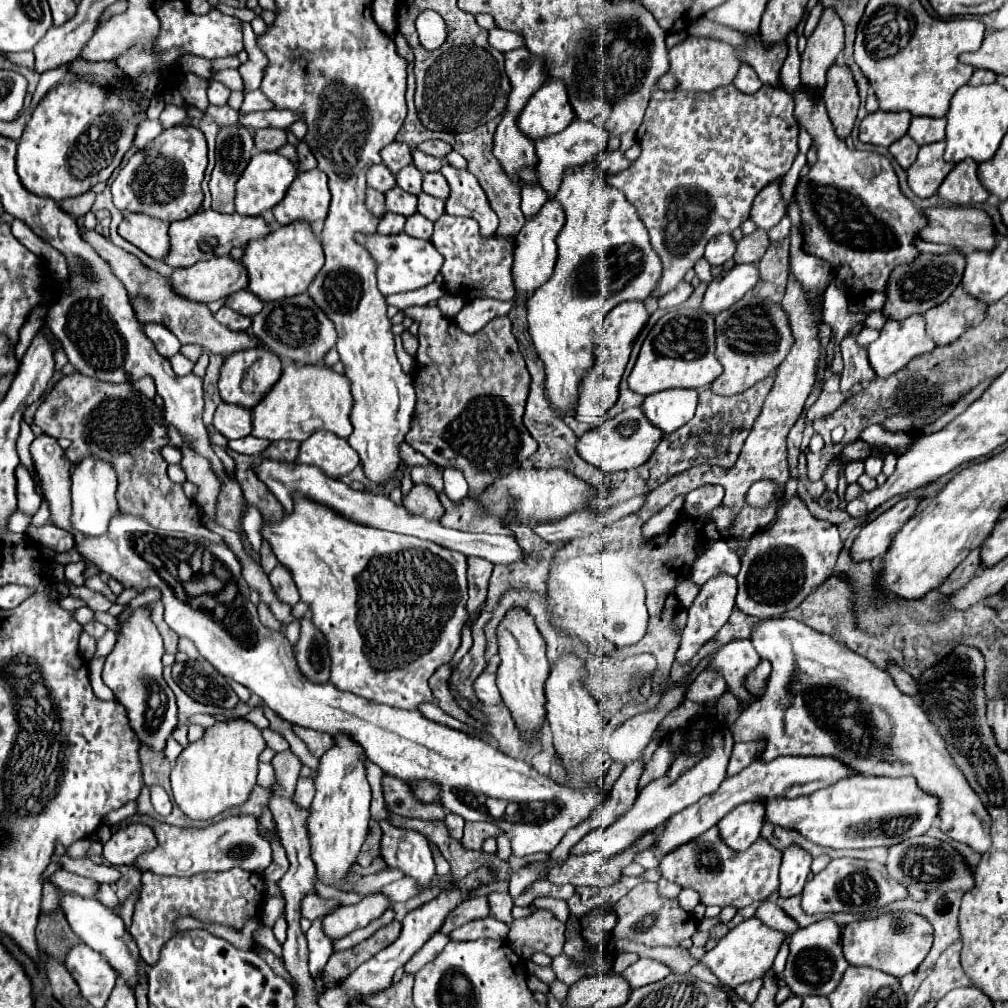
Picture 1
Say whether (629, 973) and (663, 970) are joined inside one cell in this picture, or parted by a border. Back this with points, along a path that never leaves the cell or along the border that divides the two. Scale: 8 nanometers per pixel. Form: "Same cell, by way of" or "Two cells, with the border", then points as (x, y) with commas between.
Same cell, by way of (645, 976)

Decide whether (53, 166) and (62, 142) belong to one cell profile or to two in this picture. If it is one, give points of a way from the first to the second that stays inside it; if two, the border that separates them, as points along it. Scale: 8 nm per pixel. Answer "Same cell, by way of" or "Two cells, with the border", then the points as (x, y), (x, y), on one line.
Same cell, by way of (53, 153)

